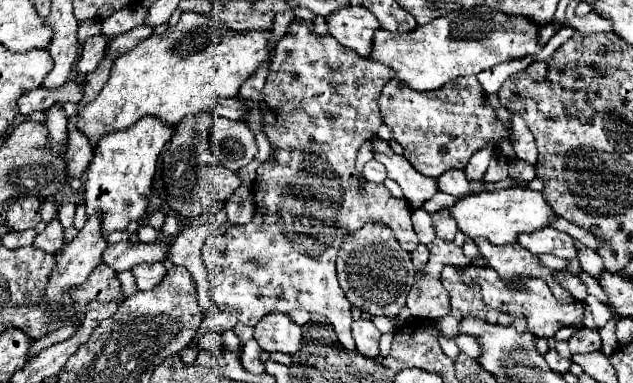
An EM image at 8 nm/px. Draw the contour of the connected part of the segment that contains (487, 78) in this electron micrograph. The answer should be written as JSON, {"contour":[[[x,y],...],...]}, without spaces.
{"contour":[[[522,58],[522,62],[506,62],[506,64],[502,64],[502,66],[494,66],[494,68],[486,70],[486,72],[478,74],[476,78],[478,78],[480,86],[482,86],[488,94],[496,94],[496,92],[500,90],[502,82],[504,82],[510,74],[522,70],[522,68],[528,66],[532,60],[534,60],[534,58]]]}

